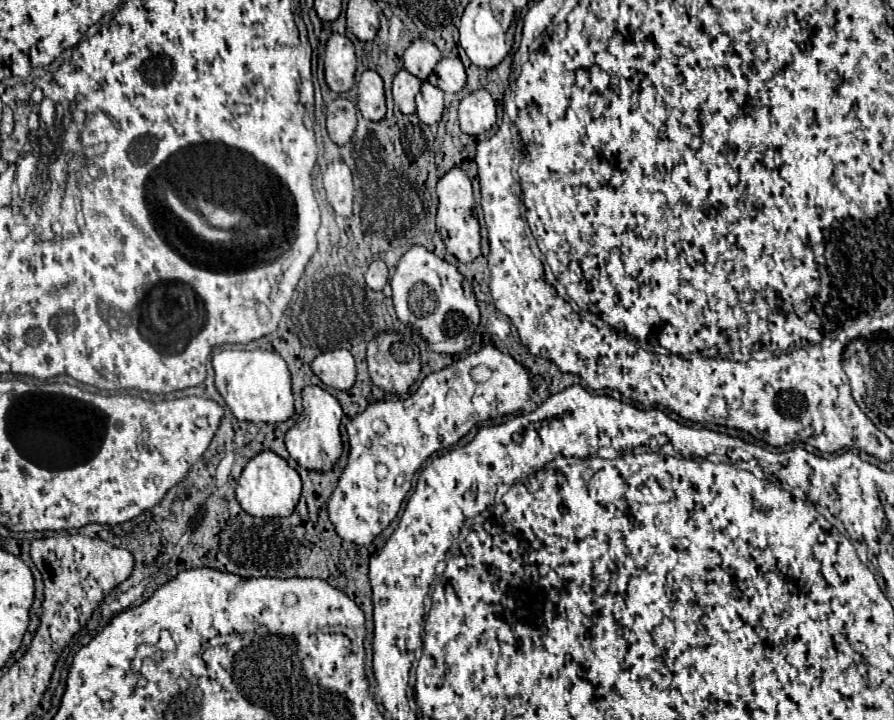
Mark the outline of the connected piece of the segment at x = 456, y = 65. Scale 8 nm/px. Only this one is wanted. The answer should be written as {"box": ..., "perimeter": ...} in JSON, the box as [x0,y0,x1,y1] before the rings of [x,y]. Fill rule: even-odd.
{"box":[426,57,466,93],"perimeter":[[[444,57],[426,81],[442,89],[444,93],[458,93],[466,85],[464,65],[458,57]]]}

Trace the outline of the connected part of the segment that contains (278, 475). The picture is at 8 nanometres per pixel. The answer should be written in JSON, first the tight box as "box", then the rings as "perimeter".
{"box":[236,451,302,517],"perimeter":[[[260,451],[244,465],[236,487],[236,499],[240,507],[254,517],[288,517],[300,499],[300,491],[302,481],[296,469],[274,451]]]}

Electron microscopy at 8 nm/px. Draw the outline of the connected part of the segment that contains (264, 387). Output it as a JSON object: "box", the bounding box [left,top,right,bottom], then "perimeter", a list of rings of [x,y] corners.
{"box":[212,349,294,423],"perimeter":[[[222,349],[212,357],[214,385],[236,419],[258,423],[282,423],[294,415],[292,381],[286,361],[274,351]]]}

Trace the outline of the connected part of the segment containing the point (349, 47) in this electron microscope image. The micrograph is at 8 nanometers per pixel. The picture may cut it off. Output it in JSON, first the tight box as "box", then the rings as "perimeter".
{"box":[324,33,356,93],"perimeter":[[[332,33],[328,39],[324,53],[324,71],[328,87],[336,93],[344,93],[354,85],[356,55],[354,45],[346,35]]]}

